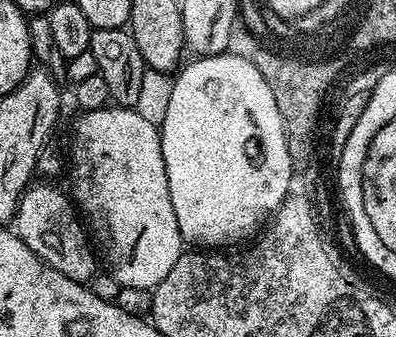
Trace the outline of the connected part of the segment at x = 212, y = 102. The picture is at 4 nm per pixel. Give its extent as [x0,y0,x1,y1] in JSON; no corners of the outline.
[159,52,295,248]

